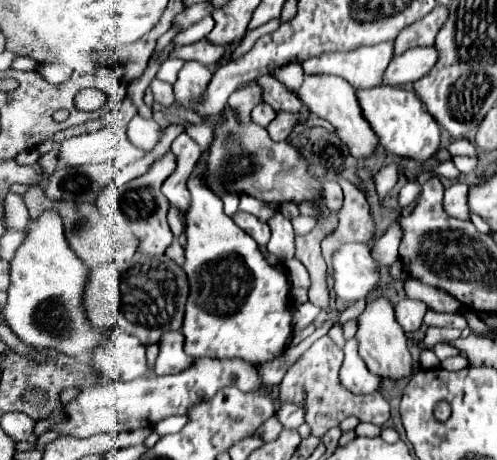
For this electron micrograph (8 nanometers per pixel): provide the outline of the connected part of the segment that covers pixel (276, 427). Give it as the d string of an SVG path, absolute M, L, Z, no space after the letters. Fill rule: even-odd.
M270 417L264 425L262 425L262 431L258 431L258 435L264 439L264 441L274 441L282 431L282 423L278 423L278 417Z

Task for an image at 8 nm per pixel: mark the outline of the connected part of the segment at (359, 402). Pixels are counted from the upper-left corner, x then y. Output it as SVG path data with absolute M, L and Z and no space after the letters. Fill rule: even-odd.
M320 337L298 361L286 371L282 383L280 383L280 401L288 403L302 403L306 407L306 423L312 427L312 435L322 437L330 427L340 425L346 417L354 415L360 421L374 423L378 427L386 425L390 419L390 407L388 401L380 393L370 393L370 395L354 395L338 383L338 367L342 365L344 353L342 349L328 337Z

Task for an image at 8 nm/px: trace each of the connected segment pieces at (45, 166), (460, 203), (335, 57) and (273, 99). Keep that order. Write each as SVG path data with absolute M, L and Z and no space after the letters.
M54 143L54 147L46 155L42 155L38 161L38 165L42 167L42 171L46 175L50 175L58 167L58 147L60 147L60 143Z
M458 182L445 189L443 207L451 217L470 219L467 203L468 188L467 184Z
M378 43L378 45L368 45L360 47L348 53L326 53L316 57L316 61L304 61L302 69L308 75L338 75L346 79L354 89L368 89L376 87L382 83L382 71L388 67L392 59L392 43Z
M264 75L258 79L258 85L262 87L262 99L274 109L274 111L302 111L304 103L294 91L286 89L284 83L274 79L272 75Z

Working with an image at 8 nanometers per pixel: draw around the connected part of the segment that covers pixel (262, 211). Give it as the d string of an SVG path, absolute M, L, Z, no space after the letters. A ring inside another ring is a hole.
M240 193L240 209L246 213L252 213L252 215L258 215L258 219L262 219L262 221L268 221L270 215L276 213L266 201L254 199L252 195L246 195L246 193Z

